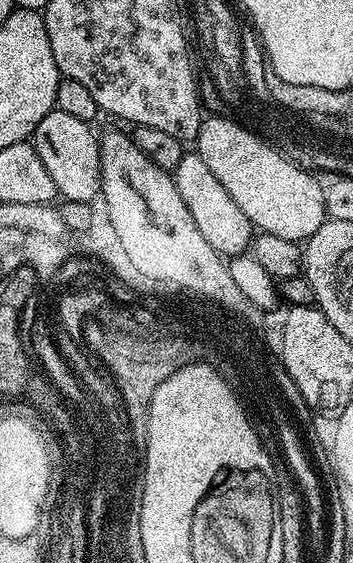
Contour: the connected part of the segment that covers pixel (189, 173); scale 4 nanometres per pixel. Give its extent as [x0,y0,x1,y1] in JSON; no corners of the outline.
[172,151,255,259]

